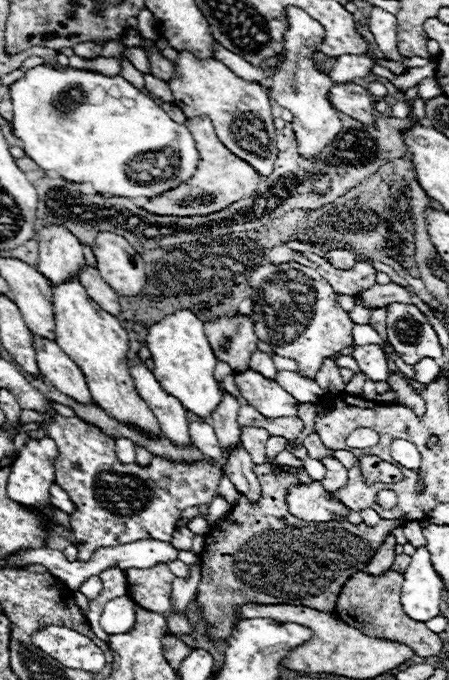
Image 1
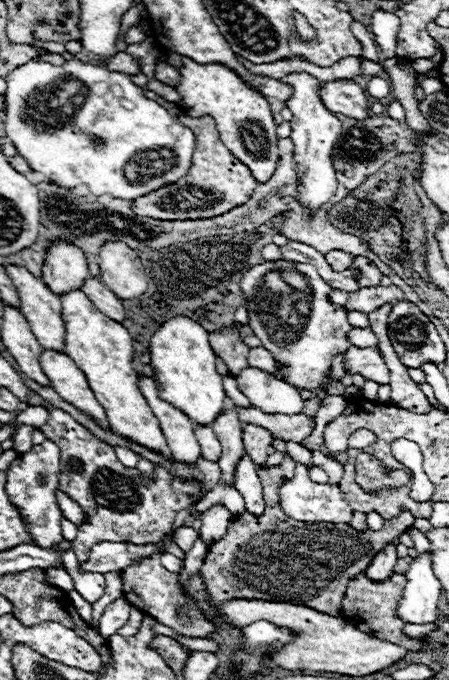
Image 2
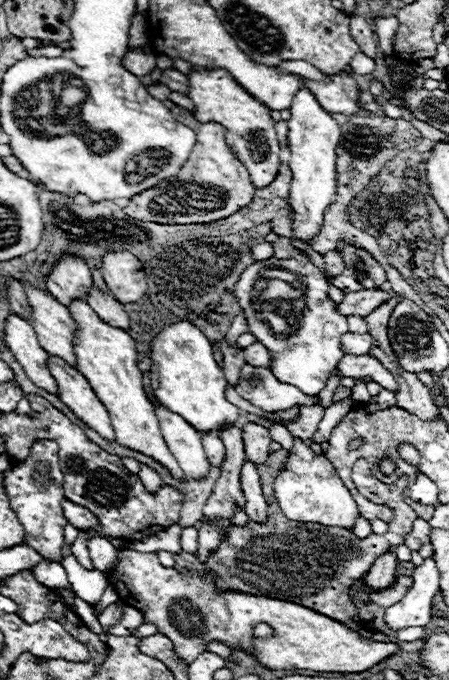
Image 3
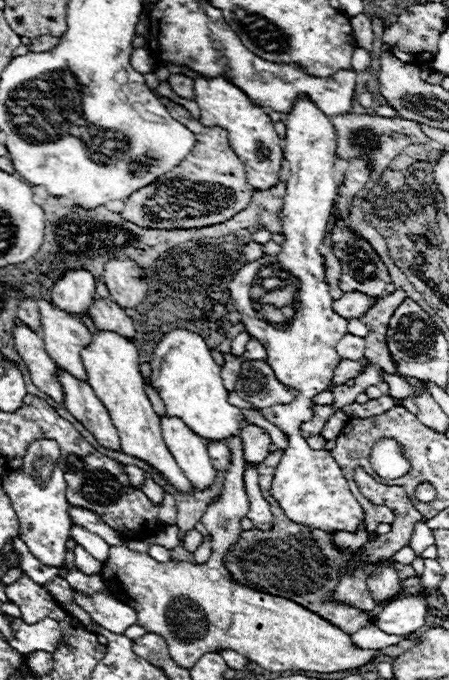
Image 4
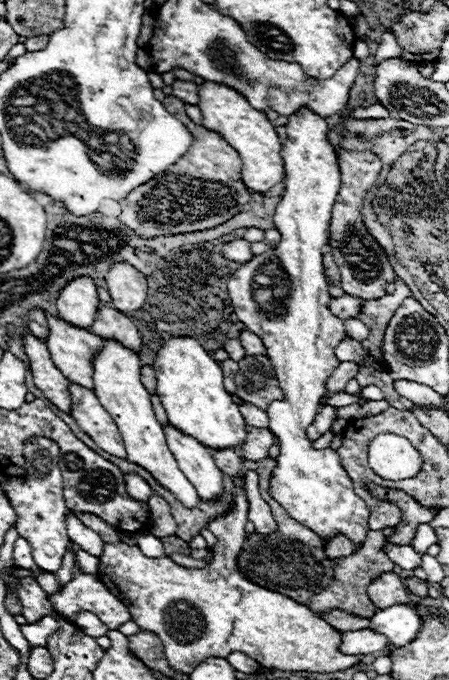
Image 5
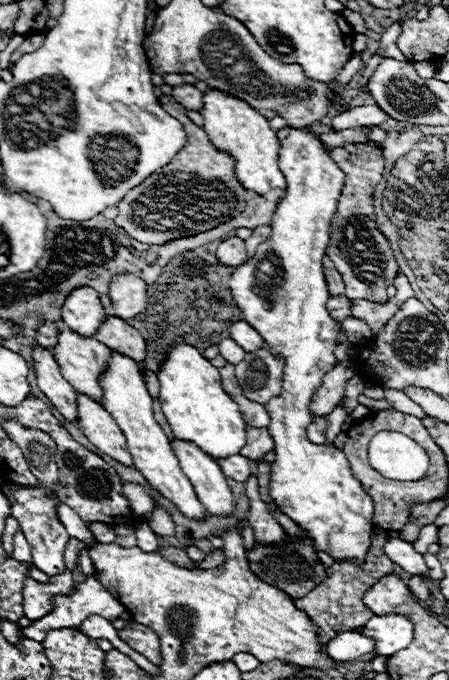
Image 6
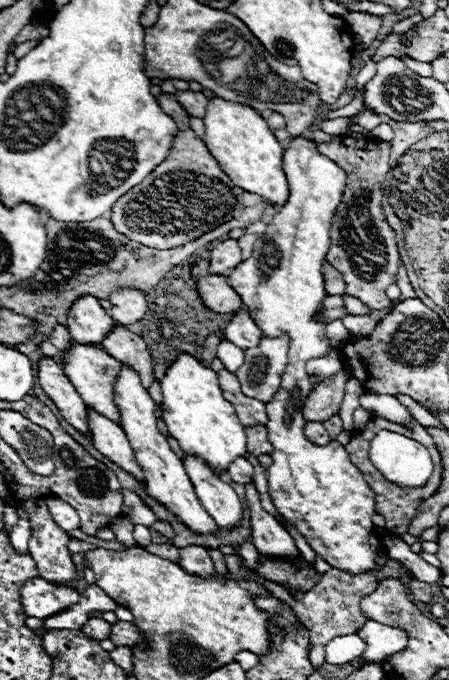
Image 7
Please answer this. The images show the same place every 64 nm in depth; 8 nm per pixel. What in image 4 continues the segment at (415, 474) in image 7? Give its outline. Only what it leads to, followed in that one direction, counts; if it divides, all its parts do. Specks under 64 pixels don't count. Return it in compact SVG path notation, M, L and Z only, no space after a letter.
M382 438L374 444L370 452L370 466L372 470L384 480L396 480L410 472L412 464L404 458L400 442L394 438Z

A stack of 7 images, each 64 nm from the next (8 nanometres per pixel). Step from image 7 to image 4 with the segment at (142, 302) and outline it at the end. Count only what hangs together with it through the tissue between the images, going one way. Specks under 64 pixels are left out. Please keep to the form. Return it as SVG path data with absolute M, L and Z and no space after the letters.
M112 258L104 270L104 284L110 290L110 296L124 310L138 306L146 298L146 274L132 260Z

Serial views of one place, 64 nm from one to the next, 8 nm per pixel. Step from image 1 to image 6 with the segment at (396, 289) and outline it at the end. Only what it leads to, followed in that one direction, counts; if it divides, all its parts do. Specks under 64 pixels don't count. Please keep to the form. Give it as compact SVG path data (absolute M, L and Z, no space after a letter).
M330 296L328 298L328 314L342 322L350 316L350 300L346 296Z

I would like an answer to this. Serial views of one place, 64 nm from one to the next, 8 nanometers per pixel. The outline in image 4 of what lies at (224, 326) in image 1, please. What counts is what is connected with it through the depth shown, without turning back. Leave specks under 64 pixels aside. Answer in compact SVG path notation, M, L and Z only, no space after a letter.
M232 354L224 356L224 366L222 366L222 378L224 378L224 386L228 390L234 390L236 378L240 374L240 366L242 366L242 358L234 358Z

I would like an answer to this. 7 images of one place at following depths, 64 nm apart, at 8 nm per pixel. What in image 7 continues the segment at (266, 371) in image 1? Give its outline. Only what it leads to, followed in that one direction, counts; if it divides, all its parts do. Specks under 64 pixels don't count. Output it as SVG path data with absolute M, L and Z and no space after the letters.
M246 308L240 314L236 314L224 330L224 340L232 342L234 346L238 346L242 350L258 346L260 338L262 338L262 330L258 328L258 324L254 322L254 318L250 316L250 312Z

